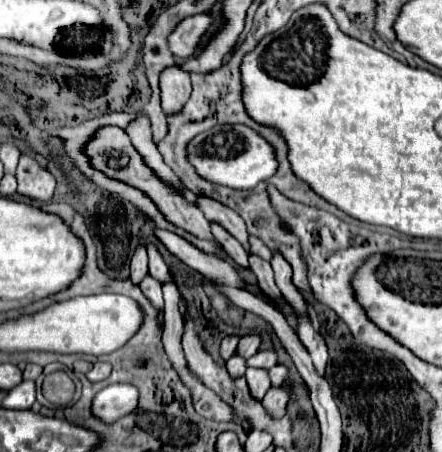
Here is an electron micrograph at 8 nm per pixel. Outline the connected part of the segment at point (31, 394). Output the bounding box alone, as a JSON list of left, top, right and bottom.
[2,381,36,409]

